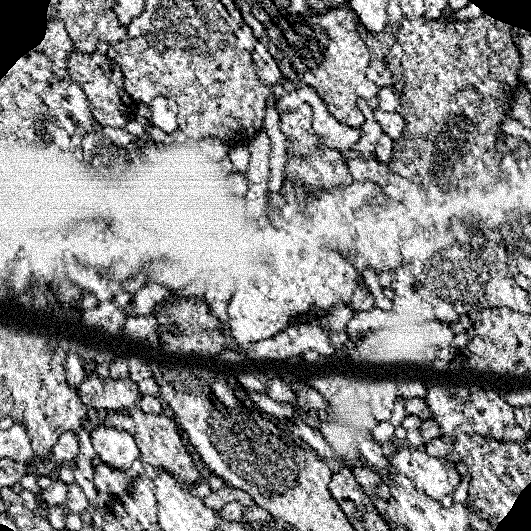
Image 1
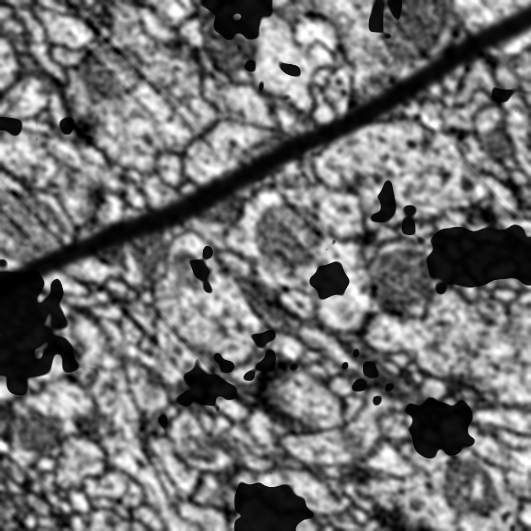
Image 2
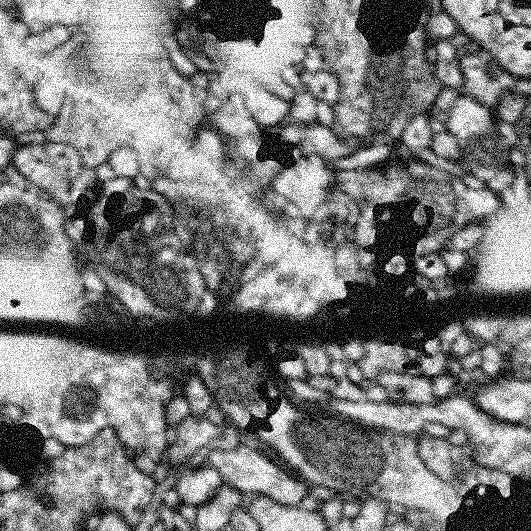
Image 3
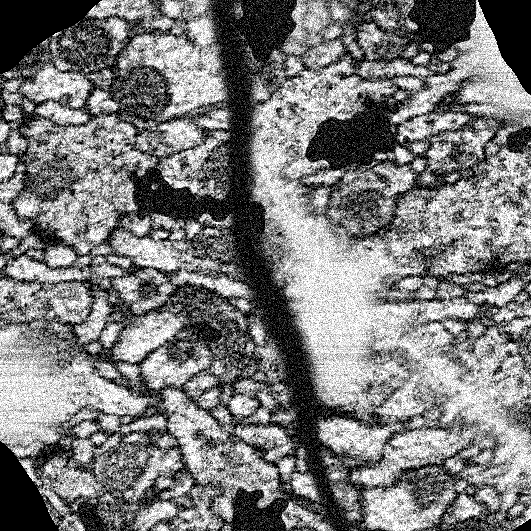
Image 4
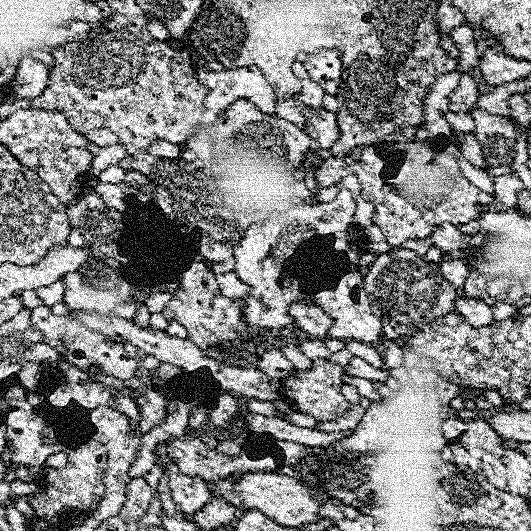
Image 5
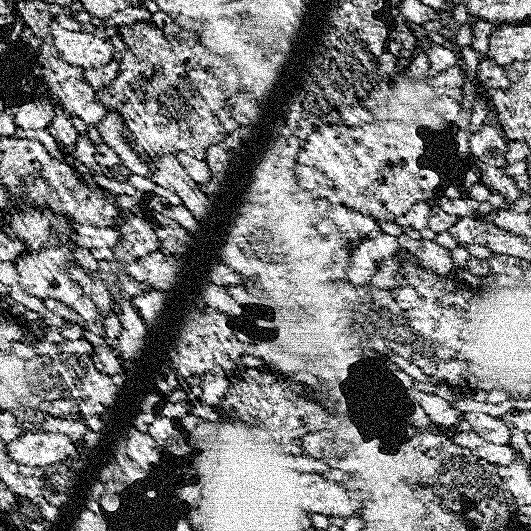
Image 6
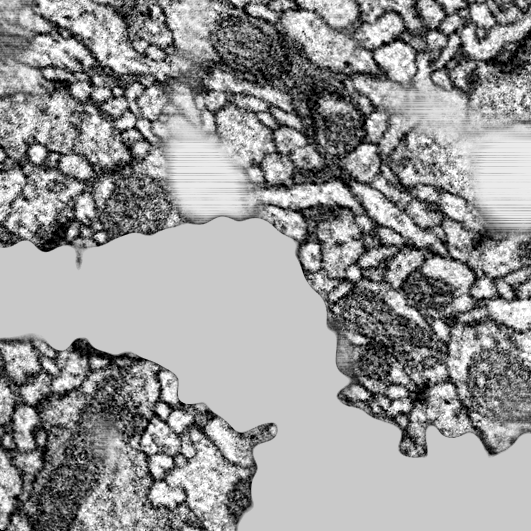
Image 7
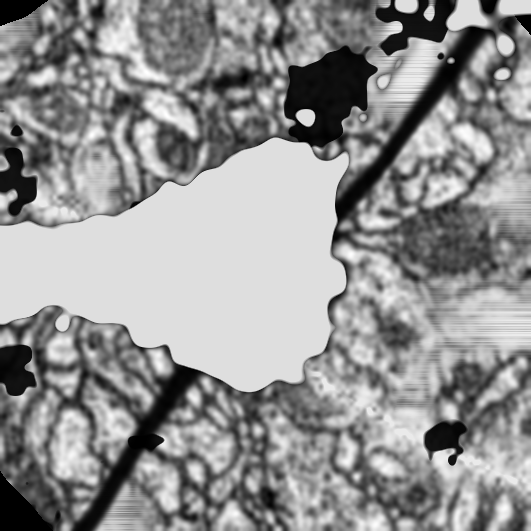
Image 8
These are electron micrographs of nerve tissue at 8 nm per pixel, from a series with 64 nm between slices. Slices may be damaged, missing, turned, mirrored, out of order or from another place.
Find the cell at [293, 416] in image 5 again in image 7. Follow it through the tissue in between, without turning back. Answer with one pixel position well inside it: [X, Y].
[257, 104]

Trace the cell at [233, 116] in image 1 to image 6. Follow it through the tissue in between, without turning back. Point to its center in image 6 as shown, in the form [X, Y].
[169, 96]

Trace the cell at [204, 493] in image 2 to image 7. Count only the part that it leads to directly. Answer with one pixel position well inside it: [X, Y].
[389, 25]

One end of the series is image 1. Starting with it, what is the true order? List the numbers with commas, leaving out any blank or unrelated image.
1, 3, 7, 5, 8, 2, 4, 6

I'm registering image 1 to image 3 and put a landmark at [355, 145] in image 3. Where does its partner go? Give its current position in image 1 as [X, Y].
[400, 194]

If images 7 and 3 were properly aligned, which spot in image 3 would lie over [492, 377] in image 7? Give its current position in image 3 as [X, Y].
[29, 238]

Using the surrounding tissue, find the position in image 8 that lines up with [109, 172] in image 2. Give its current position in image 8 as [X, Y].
[271, 74]

